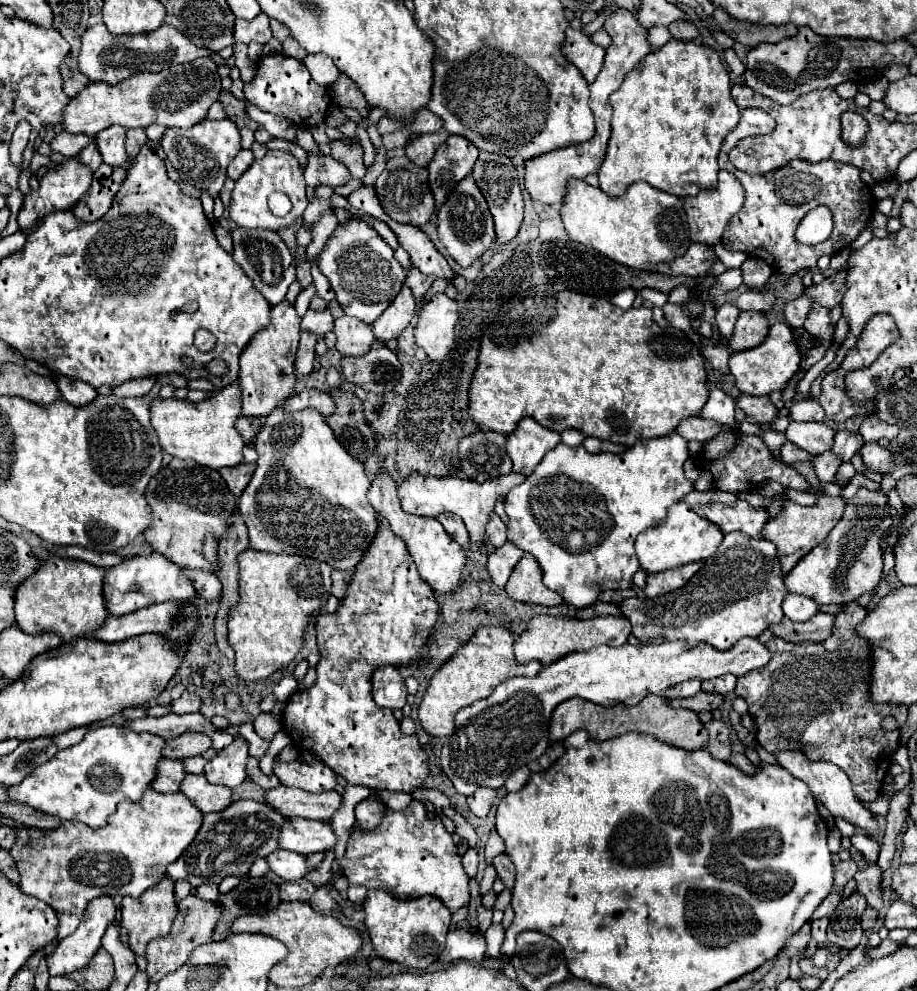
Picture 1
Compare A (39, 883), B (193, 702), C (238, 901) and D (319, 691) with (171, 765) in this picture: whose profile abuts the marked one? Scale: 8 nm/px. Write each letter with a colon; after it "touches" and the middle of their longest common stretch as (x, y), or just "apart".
A: touches (164, 792)
B: apart
C: apart
D: apart

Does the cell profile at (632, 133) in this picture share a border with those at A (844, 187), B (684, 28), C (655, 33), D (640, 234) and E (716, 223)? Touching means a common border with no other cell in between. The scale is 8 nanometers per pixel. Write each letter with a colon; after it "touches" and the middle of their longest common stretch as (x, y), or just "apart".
A: touches (724, 139)
B: touches (684, 40)
C: touches (663, 44)
D: touches (637, 182)
E: touches (706, 189)

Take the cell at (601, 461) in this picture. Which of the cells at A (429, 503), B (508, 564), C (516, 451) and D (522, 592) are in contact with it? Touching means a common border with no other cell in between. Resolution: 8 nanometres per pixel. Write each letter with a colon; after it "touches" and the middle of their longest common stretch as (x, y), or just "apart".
A: touches (515, 486)
B: touches (516, 545)
C: touches (542, 458)
D: touches (541, 576)

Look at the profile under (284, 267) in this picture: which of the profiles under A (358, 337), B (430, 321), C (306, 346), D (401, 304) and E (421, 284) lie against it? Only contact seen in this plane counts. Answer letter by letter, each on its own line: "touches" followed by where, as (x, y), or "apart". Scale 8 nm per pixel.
A: apart
B: apart
C: apart
D: apart
E: apart

